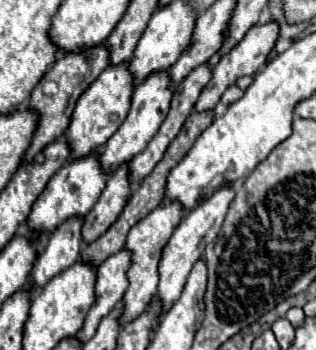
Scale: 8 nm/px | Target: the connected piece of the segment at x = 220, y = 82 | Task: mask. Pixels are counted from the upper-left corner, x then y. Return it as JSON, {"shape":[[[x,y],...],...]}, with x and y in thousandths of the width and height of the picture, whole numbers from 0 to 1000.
{"shape":[[[851,60],[839,71],[807,71],[788,83],[788,94],[725,146],[699,163],[699,174],[674,191],[674,220],[661,231],[661,243],[636,260],[636,277],[617,300],[623,317],[655,317],[655,311],[674,311],[687,294],[693,294],[693,277],[706,271],[706,260],[737,243],[756,220],[769,214],[807,214],[839,180],[845,180],[845,163],[858,157],[870,123],[883,111],[883,66],[877,60]]]}

